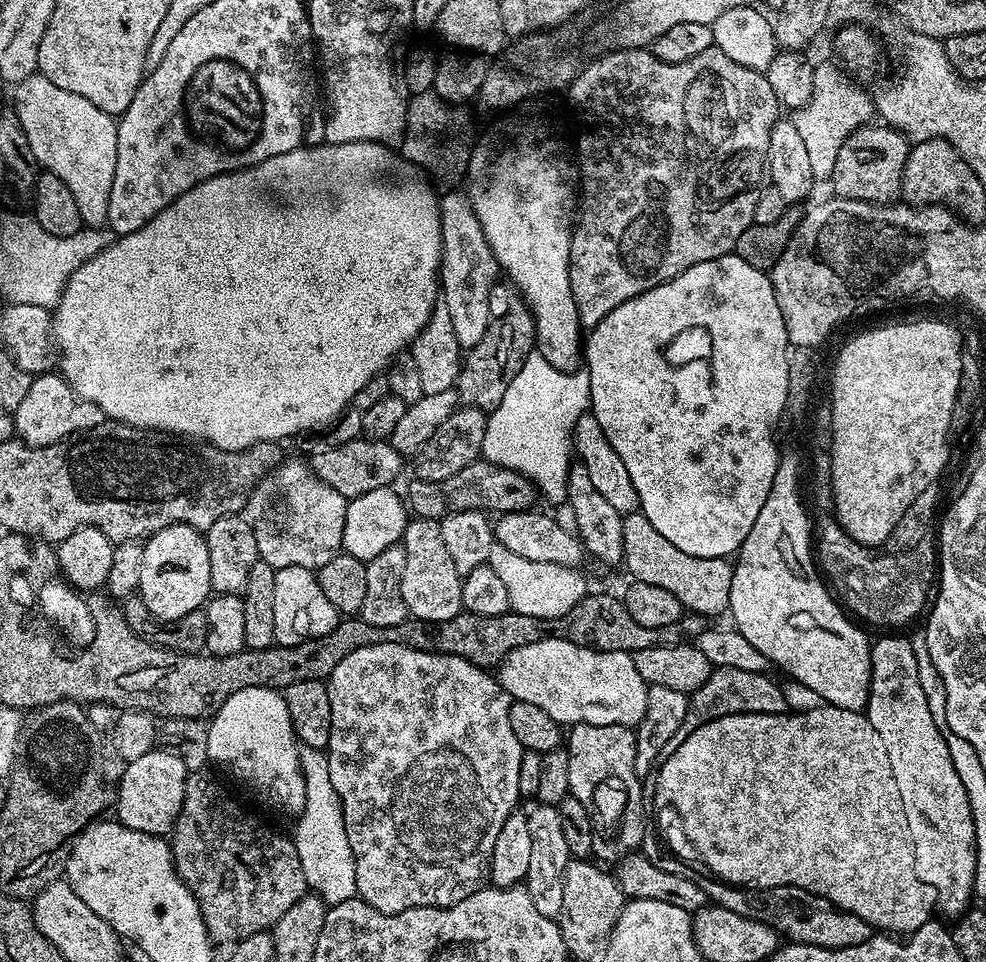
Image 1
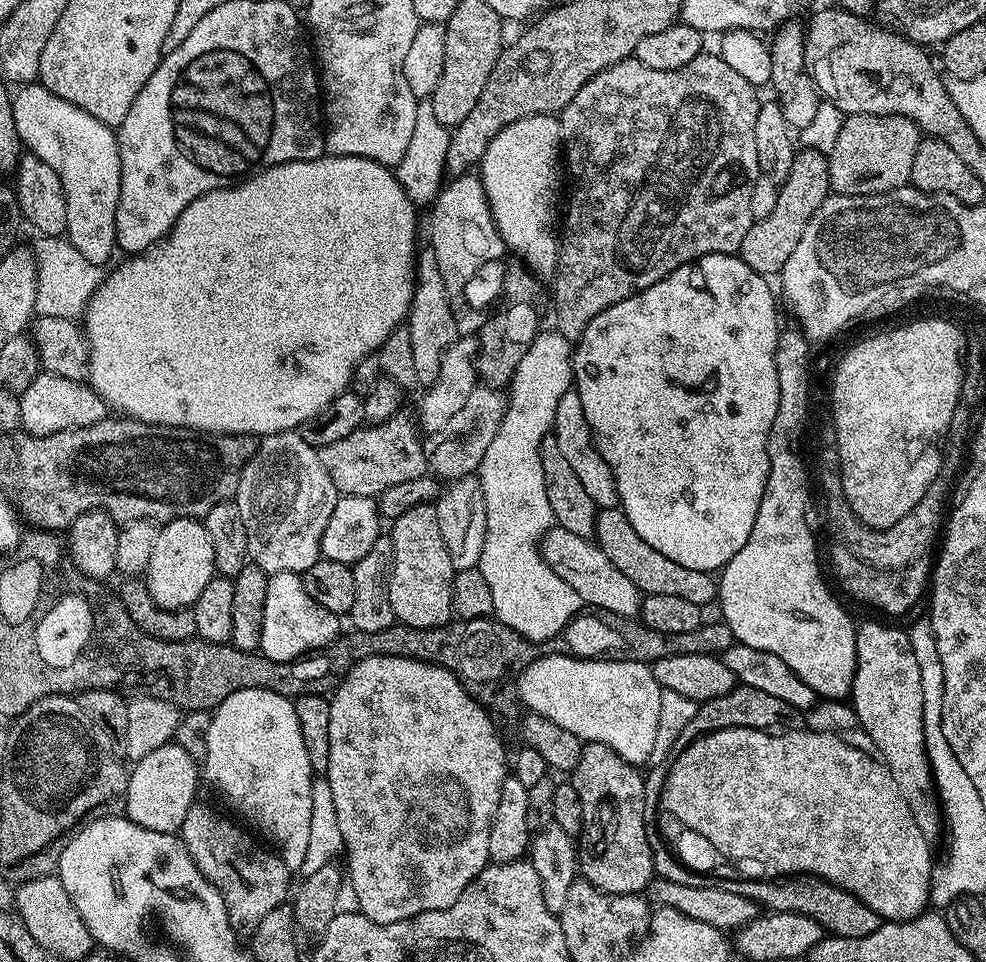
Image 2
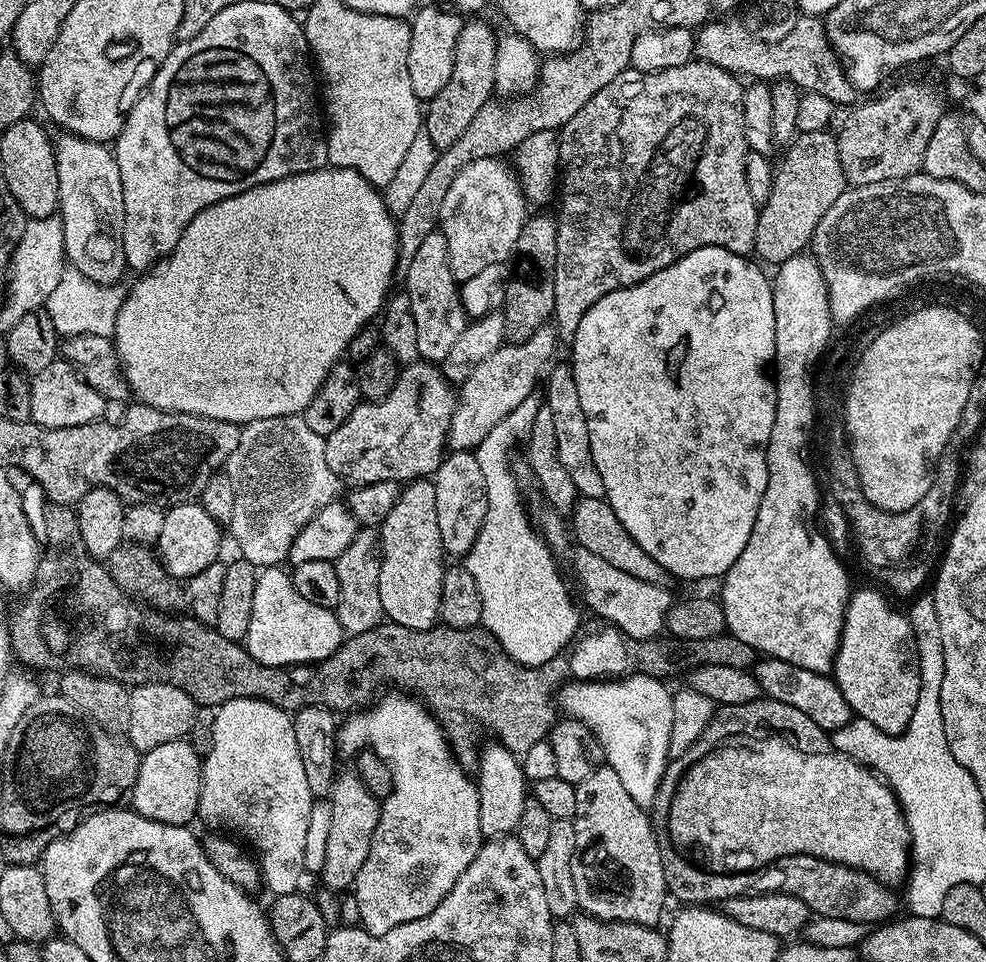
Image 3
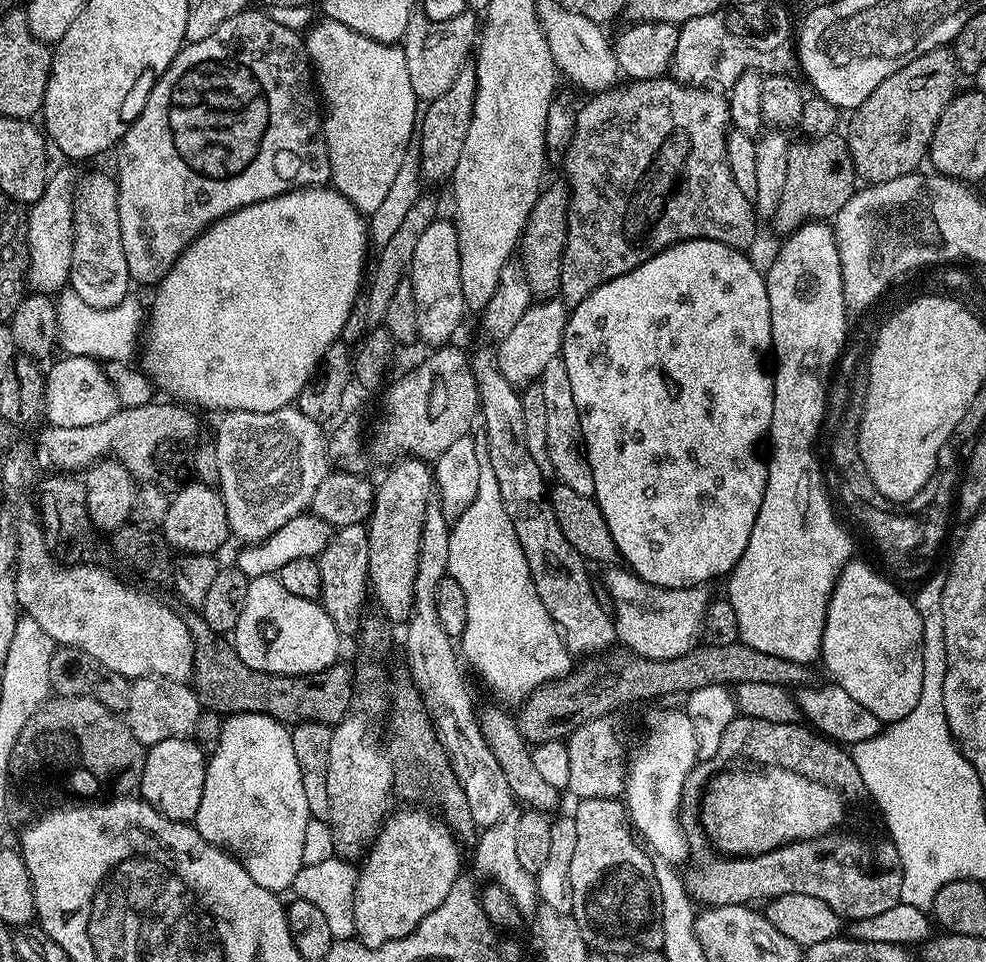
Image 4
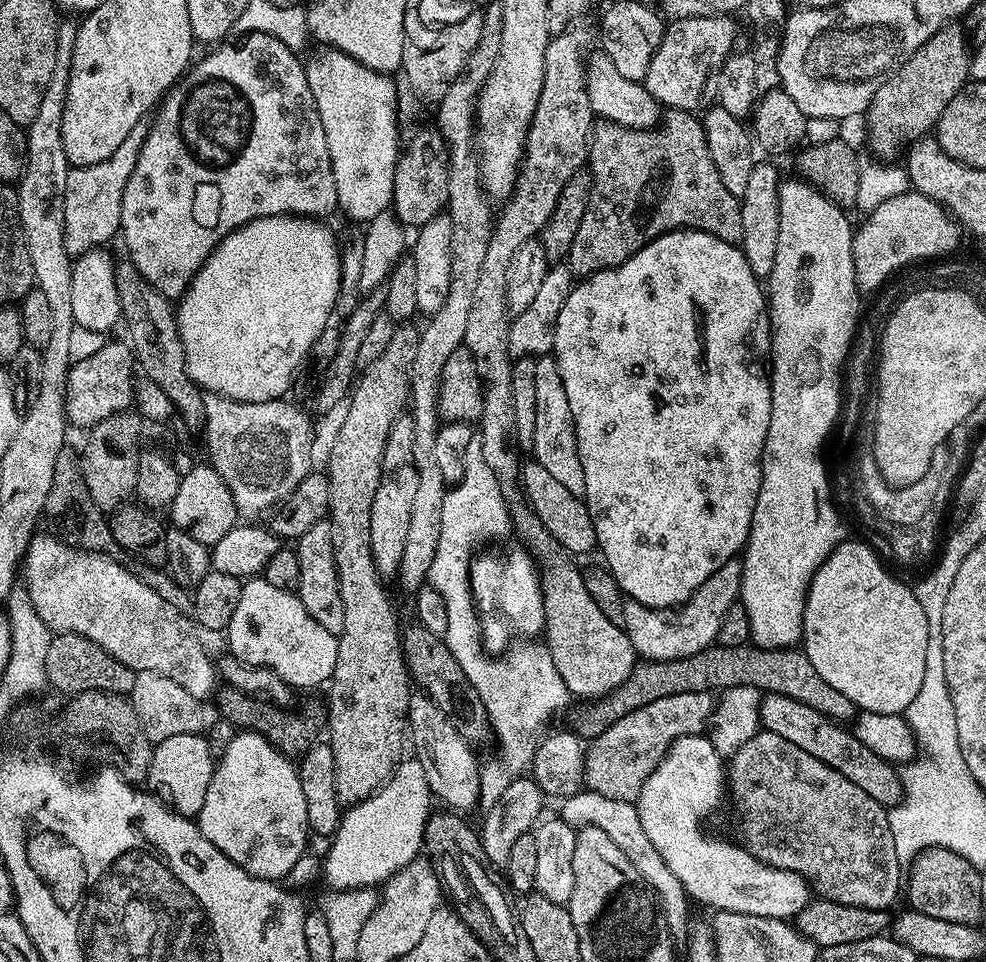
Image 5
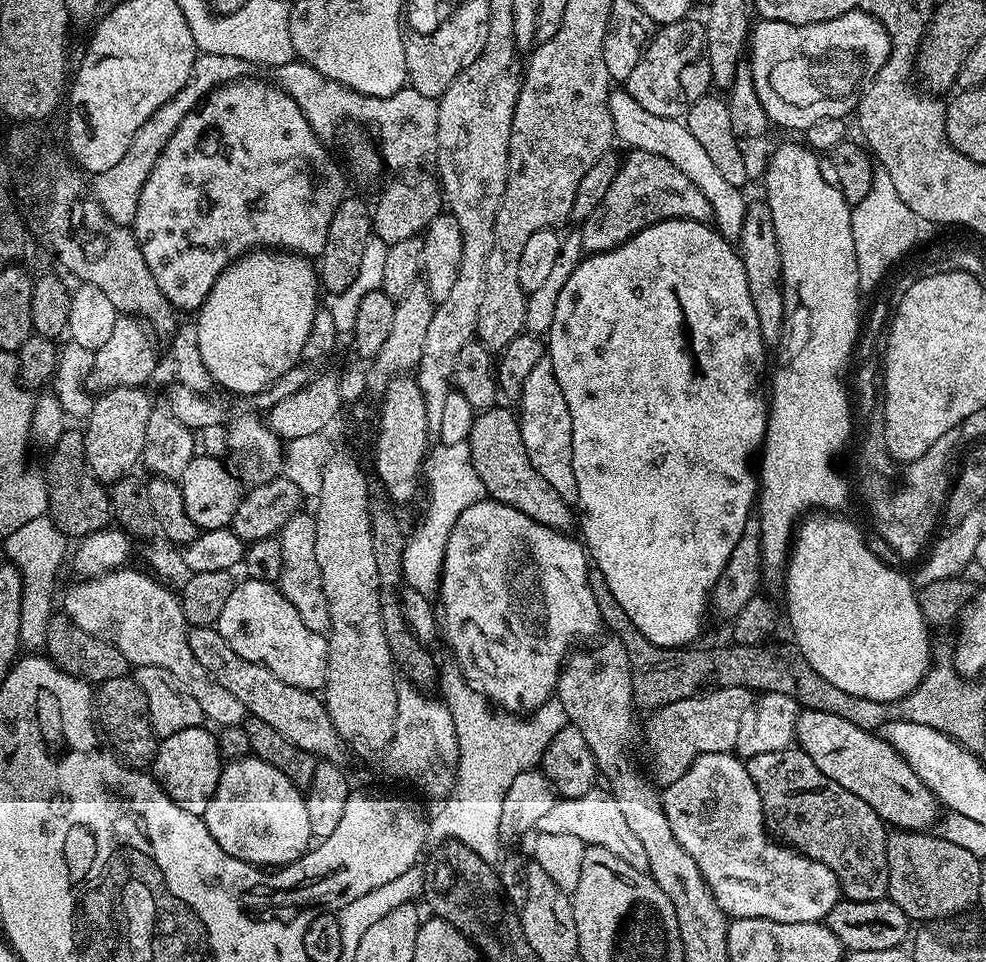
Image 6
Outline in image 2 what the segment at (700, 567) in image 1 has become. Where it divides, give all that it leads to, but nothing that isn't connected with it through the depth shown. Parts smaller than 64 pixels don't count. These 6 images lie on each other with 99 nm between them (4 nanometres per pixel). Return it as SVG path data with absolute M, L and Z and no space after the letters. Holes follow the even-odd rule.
M617 506L614 508L601 508L596 513L596 535L594 537L596 545L638 586L641 594L674 594L677 598L686 598L686 602L694 602L701 606L715 601L718 596L718 584L714 579L713 573L703 572L702 570L690 570L687 566L681 566L678 562L670 562L666 554L659 550L654 550L642 538L638 538L638 530L630 526L626 518L624 509Z

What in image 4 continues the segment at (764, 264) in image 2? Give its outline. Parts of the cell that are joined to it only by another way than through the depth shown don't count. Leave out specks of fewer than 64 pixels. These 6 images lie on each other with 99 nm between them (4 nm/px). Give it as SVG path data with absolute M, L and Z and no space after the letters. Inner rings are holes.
M843 135L800 138L797 144L795 141L788 146L786 186L782 189L778 210L772 215L771 227L776 227L783 234L791 234L801 224L835 218L838 210L842 210L842 206L850 202L857 190L856 167L850 158L847 139Z

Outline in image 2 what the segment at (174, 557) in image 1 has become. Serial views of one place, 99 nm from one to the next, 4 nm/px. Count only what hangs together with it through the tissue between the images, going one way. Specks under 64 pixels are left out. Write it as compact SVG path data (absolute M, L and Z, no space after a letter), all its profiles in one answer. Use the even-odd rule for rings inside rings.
M196 518L169 520L156 533L154 554L146 569L146 583L154 602L163 608L191 608L206 582L217 575L214 546L203 523Z

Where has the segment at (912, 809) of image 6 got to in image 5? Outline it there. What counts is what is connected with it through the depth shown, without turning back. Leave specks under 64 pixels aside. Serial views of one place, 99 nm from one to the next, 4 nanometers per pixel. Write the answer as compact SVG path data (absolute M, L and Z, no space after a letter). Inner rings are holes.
M767 693L760 701L760 720L767 731L778 734L778 738L786 738L786 742L794 742L798 750L806 750L806 754L814 754L820 762L826 762L834 770L838 770L846 778L850 778L856 786L862 786L874 802L891 806L900 802L904 788L900 785L900 772L889 761L884 760L874 750L870 750L843 723L831 720L818 710L806 706L806 702L794 702L794 698L782 694Z

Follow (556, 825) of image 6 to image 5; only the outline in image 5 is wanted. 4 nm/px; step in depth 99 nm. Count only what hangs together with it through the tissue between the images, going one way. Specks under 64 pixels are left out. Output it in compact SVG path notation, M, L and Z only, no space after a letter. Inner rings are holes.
M581 790L578 794L567 797L561 804L564 805L558 812L559 819L564 820L572 828L579 830L586 826L598 826L600 830L606 830L606 834L610 834L610 839L616 843L618 850L622 850L622 854L626 854L626 858L634 862L634 866L642 874L644 881L656 892L656 899L659 907L664 909L666 924L673 940L687 941L694 923L692 912L688 909L688 904L690 905L688 891L682 886L682 882L678 882L678 878L674 878L670 866L662 862L662 854L654 850L654 842L646 838L646 830L642 830L636 804L630 800L606 798L602 794L587 790Z

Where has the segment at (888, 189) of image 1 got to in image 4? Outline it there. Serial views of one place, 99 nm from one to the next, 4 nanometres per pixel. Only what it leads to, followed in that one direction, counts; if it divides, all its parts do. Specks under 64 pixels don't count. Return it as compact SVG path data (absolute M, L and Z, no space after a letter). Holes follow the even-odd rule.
M951 47L935 48L914 58L914 62L902 66L902 70L890 74L890 78L886 78L886 82L882 82L882 86L878 86L874 94L866 98L866 102L855 108L851 113L852 121L848 124L846 139L856 175L861 181L868 184L890 182L894 178L913 175L919 169L916 167L925 163L934 126L938 118L942 118L942 110L946 110L946 106L950 106L950 102L956 97L956 76L958 77L956 55L952 53Z

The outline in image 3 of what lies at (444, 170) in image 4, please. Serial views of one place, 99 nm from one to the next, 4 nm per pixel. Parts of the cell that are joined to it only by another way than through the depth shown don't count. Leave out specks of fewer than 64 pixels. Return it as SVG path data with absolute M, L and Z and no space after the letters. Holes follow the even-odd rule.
M484 18L469 19L462 26L462 34L458 34L458 44L454 46L454 71L450 74L450 82L446 82L446 86L438 91L435 97L427 101L426 111L422 116L423 131L427 132L430 142L434 142L434 146L438 150L454 146L454 142L458 142L458 138L462 138L466 126L470 126L470 122L474 119L474 114L478 114L478 110L482 110L484 103L493 99L496 92L494 62L496 61L496 41L498 36L497 33L492 33L492 28L486 21L480 19Z

